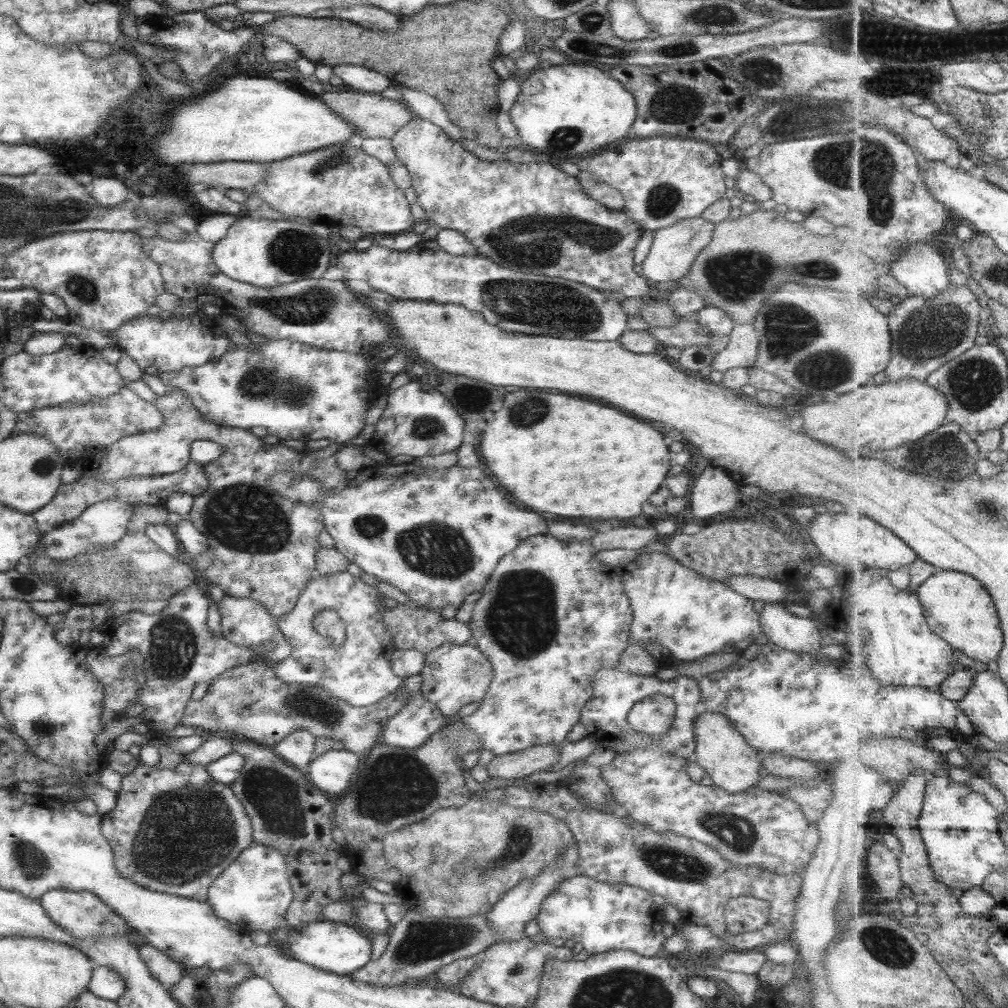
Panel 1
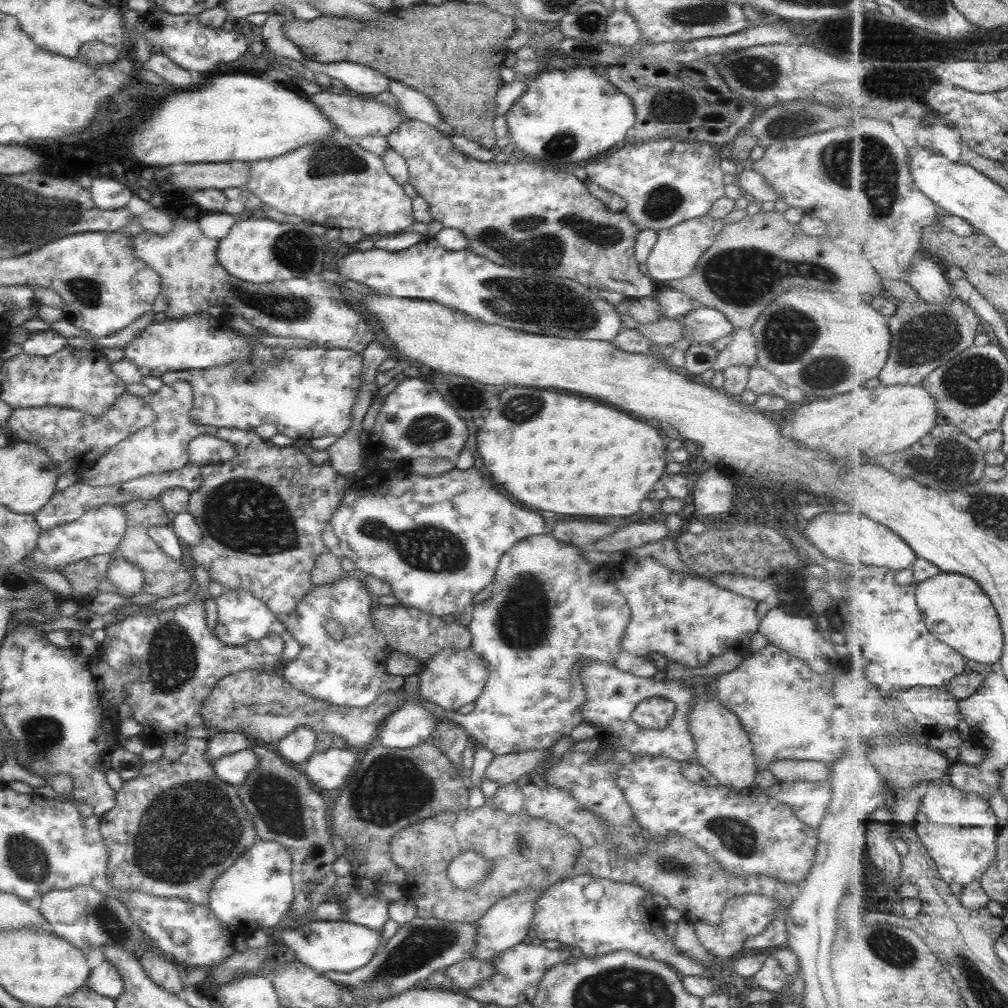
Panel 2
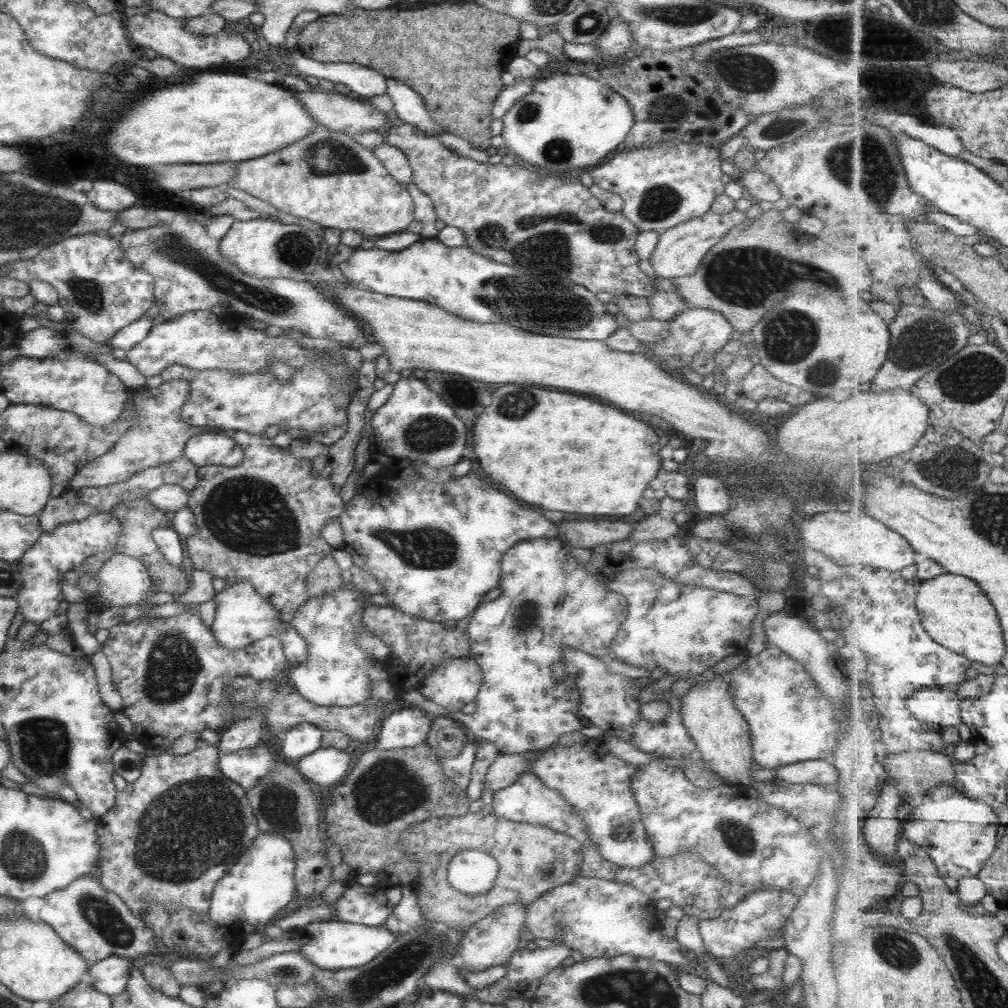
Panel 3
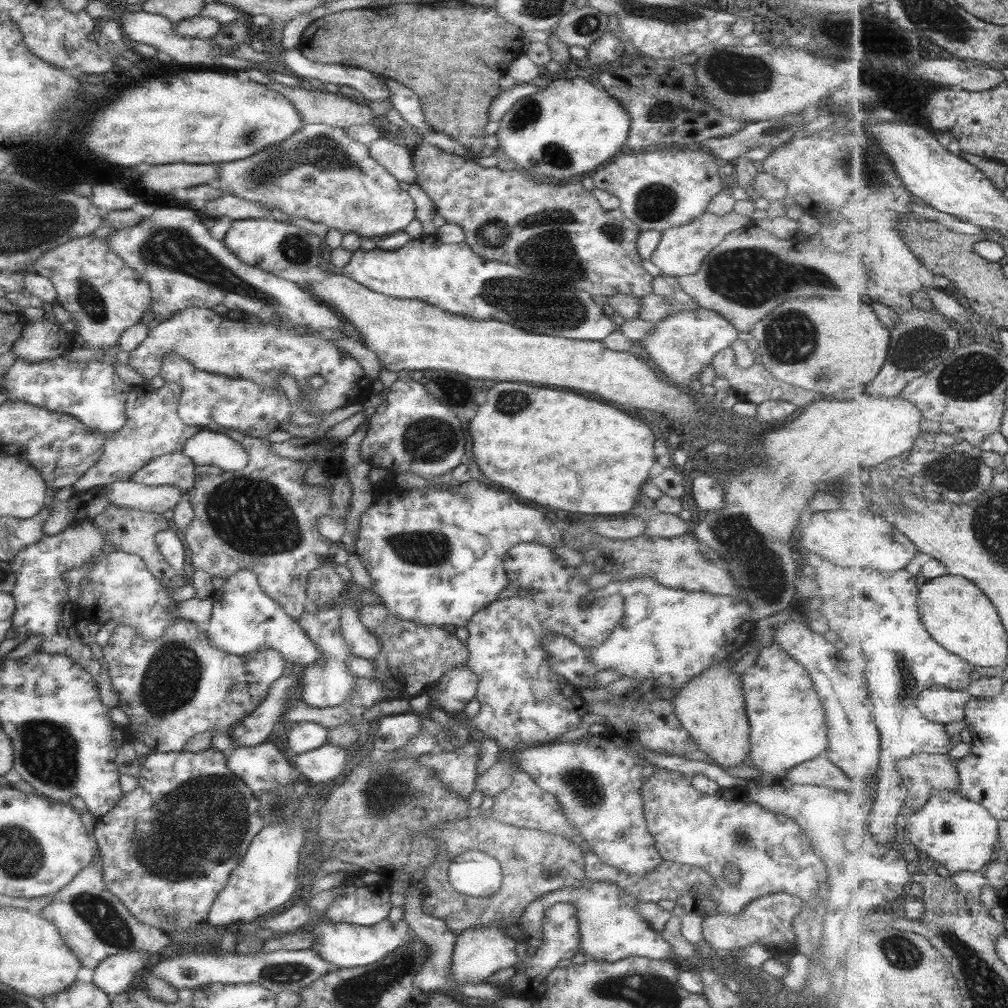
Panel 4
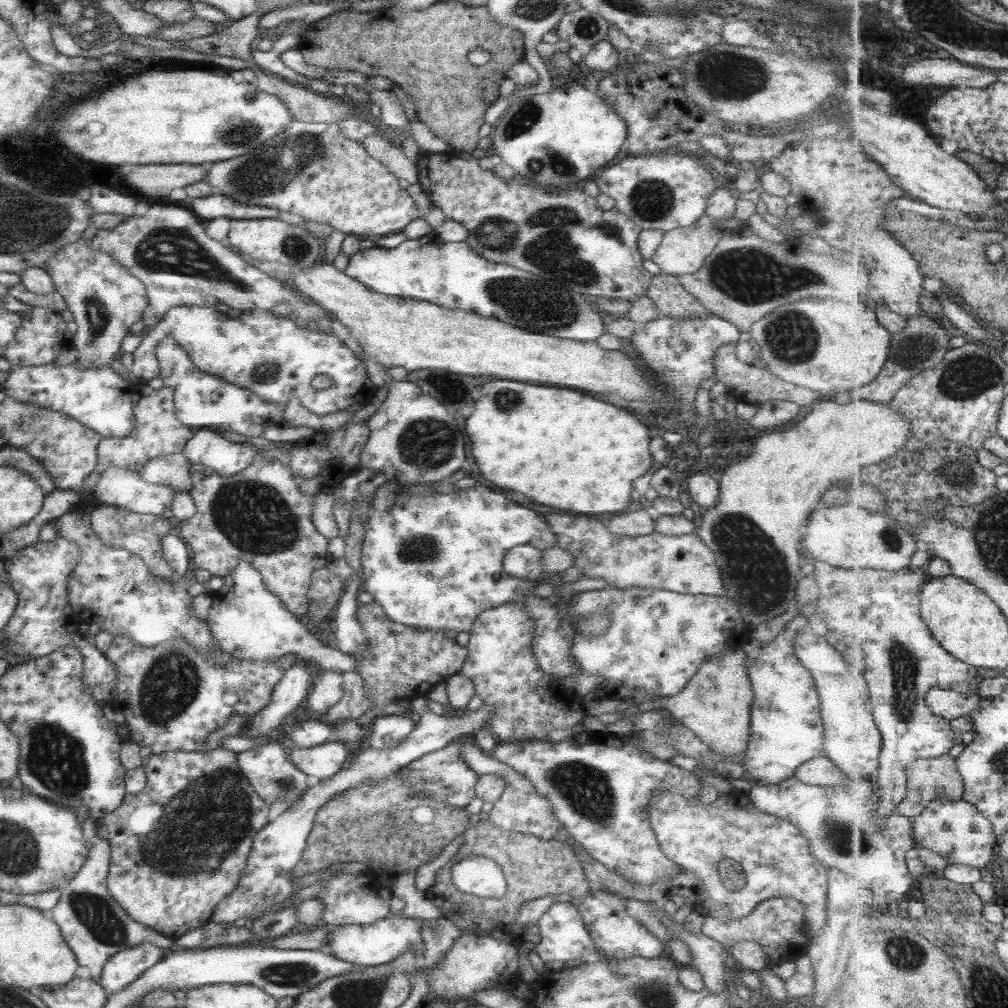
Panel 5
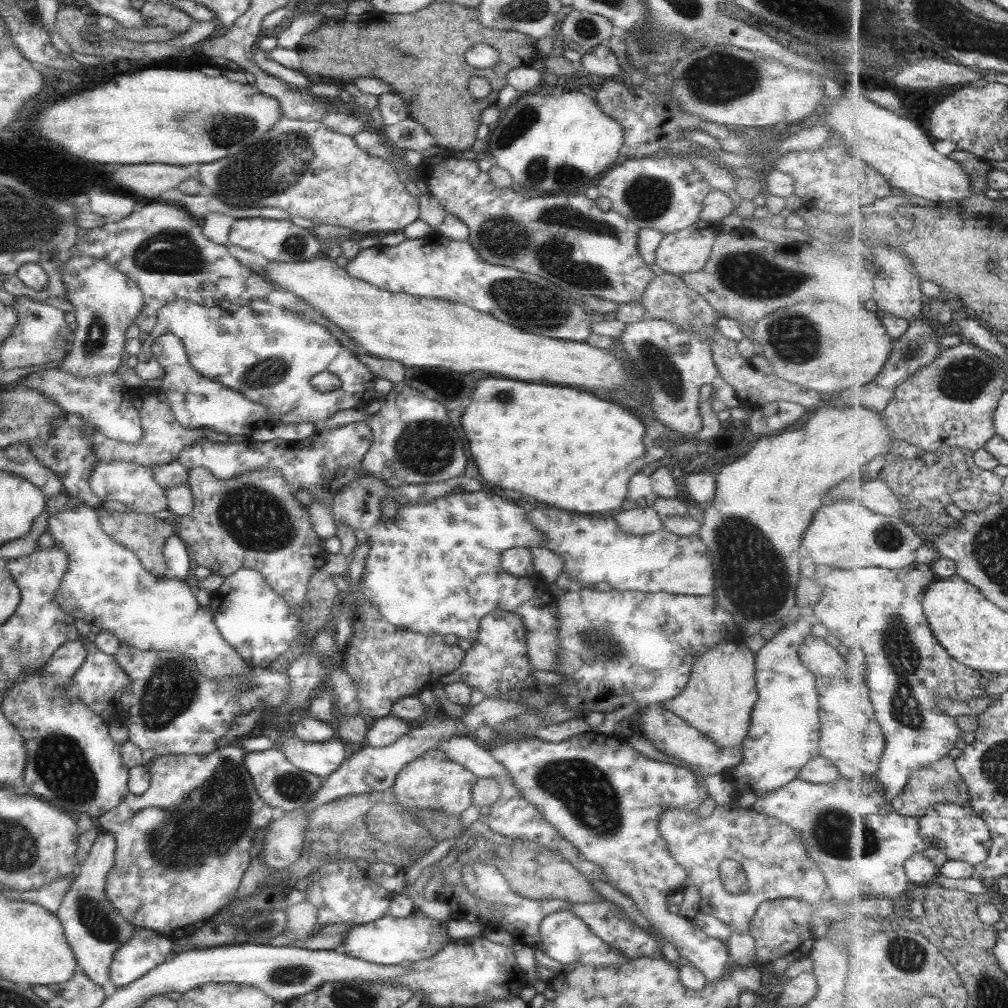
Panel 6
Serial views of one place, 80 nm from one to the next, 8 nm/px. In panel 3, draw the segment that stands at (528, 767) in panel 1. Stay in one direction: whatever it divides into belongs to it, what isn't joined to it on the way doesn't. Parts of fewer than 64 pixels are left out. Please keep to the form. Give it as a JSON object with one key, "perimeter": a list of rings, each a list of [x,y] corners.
{"perimeter":[[[528,753],[498,754],[485,771],[483,788],[492,793],[506,791],[521,773],[528,772],[531,757],[527,756]]]}

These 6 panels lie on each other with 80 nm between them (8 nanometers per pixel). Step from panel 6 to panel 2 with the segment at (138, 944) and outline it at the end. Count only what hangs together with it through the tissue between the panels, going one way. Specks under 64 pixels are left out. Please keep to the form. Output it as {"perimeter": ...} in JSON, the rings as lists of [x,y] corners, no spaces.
{"perimeter":[[[107,961],[100,962],[90,969],[85,986],[91,992],[110,999],[117,998],[121,993],[124,993],[124,983],[116,966]]]}

